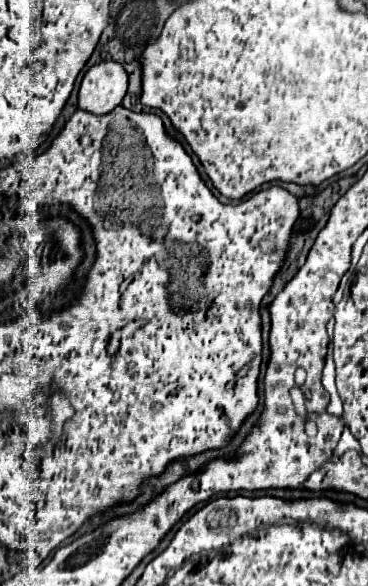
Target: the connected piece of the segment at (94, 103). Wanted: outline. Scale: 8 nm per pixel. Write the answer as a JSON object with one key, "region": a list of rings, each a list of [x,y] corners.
{"region":[[[103,60],[91,66],[81,82],[79,108],[91,114],[107,114],[121,104],[127,92],[127,72],[115,60]]]}

